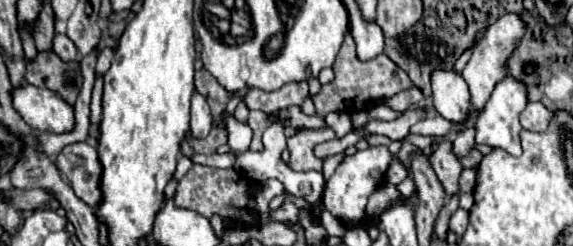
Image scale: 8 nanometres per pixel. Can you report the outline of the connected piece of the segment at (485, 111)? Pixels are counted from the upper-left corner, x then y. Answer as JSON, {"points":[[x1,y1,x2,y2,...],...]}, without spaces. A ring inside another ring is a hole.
{"points":[[506,76,504,80,500,80,494,86,486,106,478,112,478,118,476,118,476,124,474,124,474,128,476,128,476,144,502,148,512,156,520,156,522,146,520,146,518,134,520,134,522,126,520,126,518,116,526,108,526,104,528,104,528,88,524,88,524,84,520,84,520,80,516,80,514,76]]}

